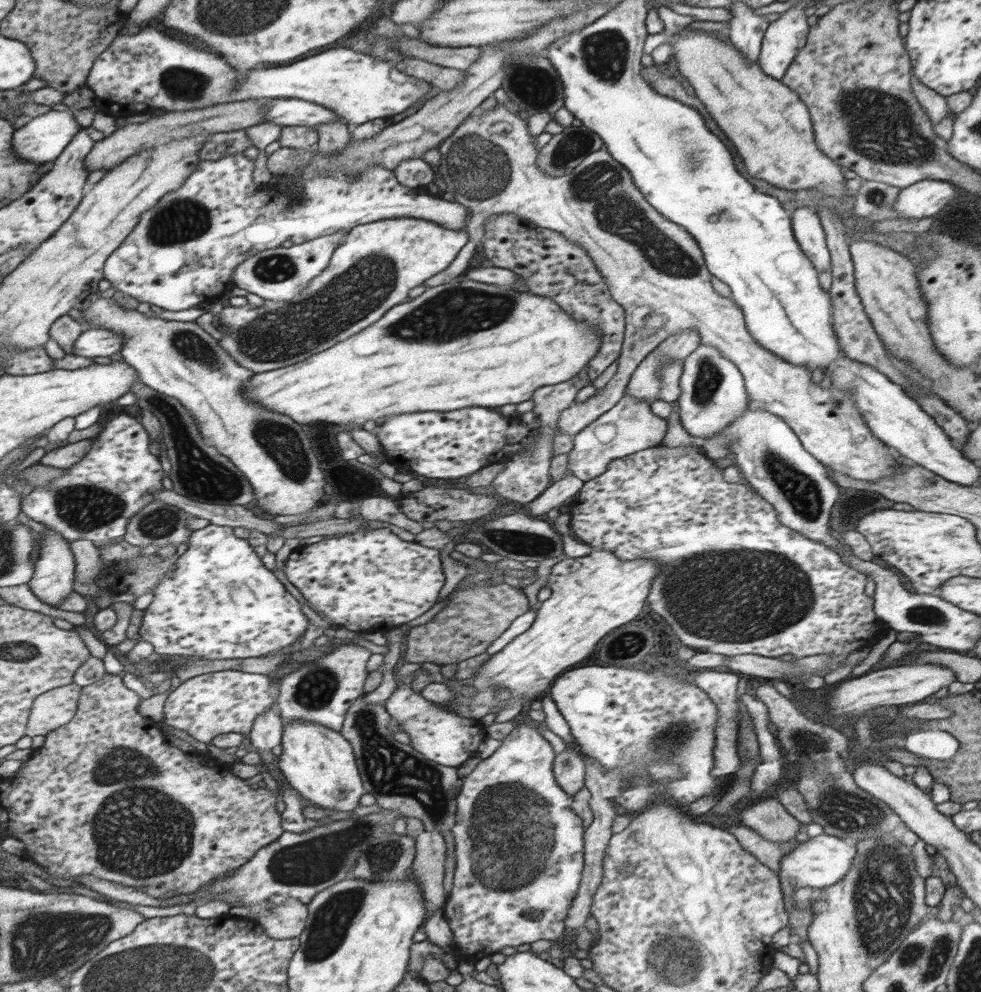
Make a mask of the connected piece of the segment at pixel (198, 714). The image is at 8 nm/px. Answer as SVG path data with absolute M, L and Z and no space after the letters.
M227 670L194 676L183 681L165 700L164 722L172 728L179 728L193 736L198 742L211 742L220 734L249 734L255 719L276 704L272 690L278 690L278 683L264 674L244 673L241 670Z

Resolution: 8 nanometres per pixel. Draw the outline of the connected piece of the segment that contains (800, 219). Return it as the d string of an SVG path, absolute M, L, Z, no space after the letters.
M809 206L796 207L791 214L791 225L799 248L810 258L818 272L832 272L832 259L819 215Z

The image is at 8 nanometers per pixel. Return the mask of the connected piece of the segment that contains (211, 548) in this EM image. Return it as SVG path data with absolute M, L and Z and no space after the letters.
M210 523L202 530L192 531L190 541L188 542L188 550L186 550L179 558L179 564L176 564L174 573L168 573L168 577L160 581L159 588L154 592L152 603L145 609L142 616L142 624L139 630L139 640L149 642L154 647L156 653L168 656L182 657L200 657L205 659L221 659L221 658L252 658L264 656L271 652L278 652L282 648L292 646L296 640L300 640L306 628L308 628L308 617L302 612L300 602L290 594L284 587L284 584L270 570L264 568L260 556L252 550L252 546L246 540L240 540L233 534L233 529L228 526L216 526Z

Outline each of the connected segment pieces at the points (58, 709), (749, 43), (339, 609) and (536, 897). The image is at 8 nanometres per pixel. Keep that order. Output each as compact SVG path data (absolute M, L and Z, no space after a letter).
M78 684L64 685L48 690L35 701L28 736L46 736L62 725L75 720L78 699L82 687Z
M734 1L729 10L731 14L729 40L742 57L750 62L758 62L765 30L772 22L757 16L754 8L744 2Z
M388 528L304 542L291 551L283 572L300 590L306 602L314 610L328 616L334 627L347 628L357 633L385 633L394 626L420 618L436 604L445 580L440 551L421 546L414 541L404 542Z
M521 723L514 726L512 732L502 740L501 746L488 758L482 759L471 774L462 778L460 792L456 795L456 822L451 833L454 835L456 853L456 868L453 877L453 888L442 910L447 917L453 934L452 953L459 961L478 962L484 957L500 953L506 947L518 947L532 944L538 940L560 941L565 932L565 919L575 895L578 893L584 868L584 830L582 818L574 814L570 808L573 796L568 796L558 783L553 772L554 750L546 740L530 724Z

